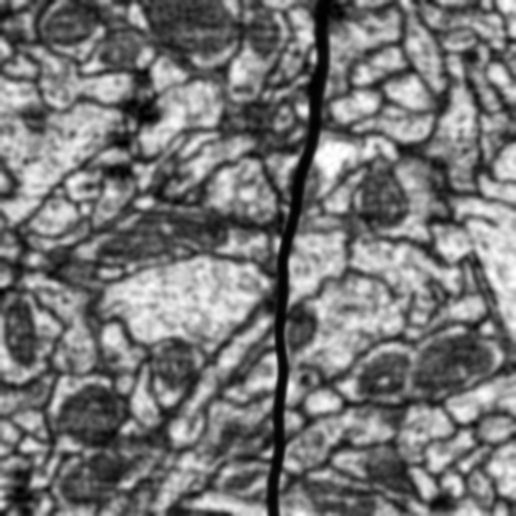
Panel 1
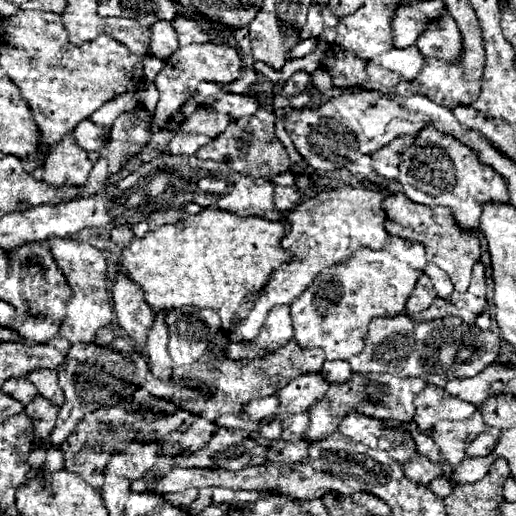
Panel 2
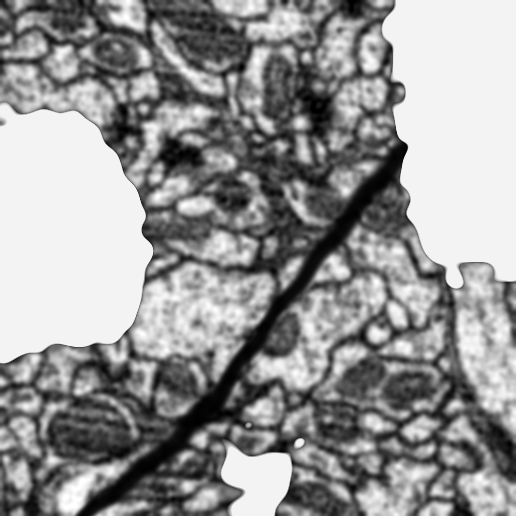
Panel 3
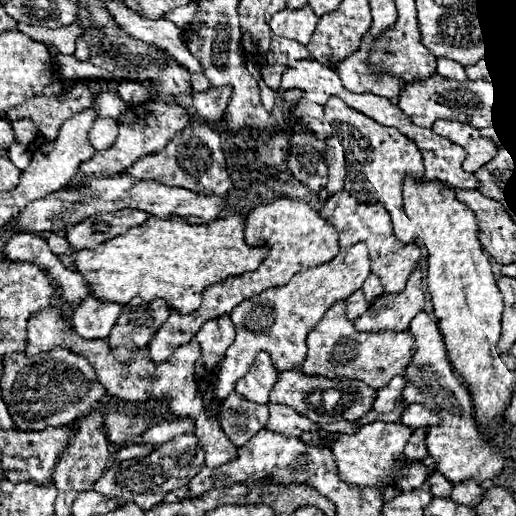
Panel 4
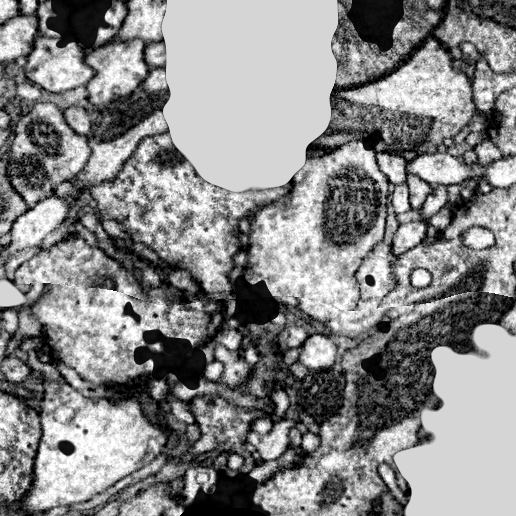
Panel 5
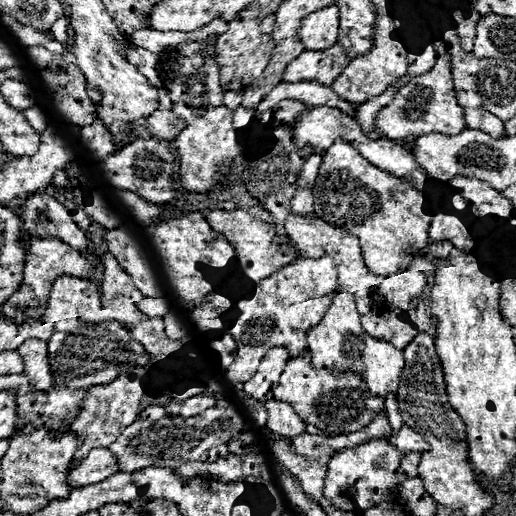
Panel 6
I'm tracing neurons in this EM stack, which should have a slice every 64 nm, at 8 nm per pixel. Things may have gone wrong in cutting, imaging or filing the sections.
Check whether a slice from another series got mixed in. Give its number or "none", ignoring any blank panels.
5

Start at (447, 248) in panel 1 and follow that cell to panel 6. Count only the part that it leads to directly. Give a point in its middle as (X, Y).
(481, 369)

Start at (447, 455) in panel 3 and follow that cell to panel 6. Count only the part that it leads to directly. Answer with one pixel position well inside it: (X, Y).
(407, 441)

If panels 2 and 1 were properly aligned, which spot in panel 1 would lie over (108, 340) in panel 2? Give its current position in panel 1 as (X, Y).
(94, 374)

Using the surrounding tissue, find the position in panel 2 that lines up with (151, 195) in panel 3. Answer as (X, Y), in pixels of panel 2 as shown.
(168, 143)

